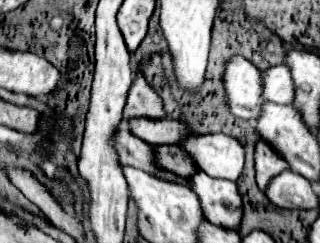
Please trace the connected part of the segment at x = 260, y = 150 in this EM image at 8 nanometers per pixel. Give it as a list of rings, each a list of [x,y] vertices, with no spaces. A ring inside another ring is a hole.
[[[268,142],[256,144],[256,182],[262,192],[268,188],[268,182],[276,174],[284,172],[286,168],[288,168],[288,164],[284,162],[284,158],[280,158],[280,154],[276,154],[276,150],[272,150],[272,146],[268,146]]]

